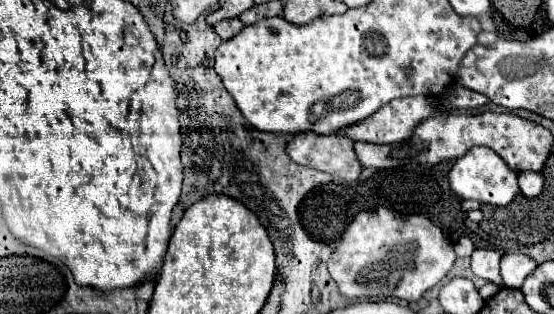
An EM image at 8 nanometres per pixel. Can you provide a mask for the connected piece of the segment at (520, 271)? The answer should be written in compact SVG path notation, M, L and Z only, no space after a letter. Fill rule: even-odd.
M508 253L502 257L500 261L500 275L502 275L502 283L510 289L520 289L526 275L530 275L534 271L534 259L530 259L528 255L522 253Z

